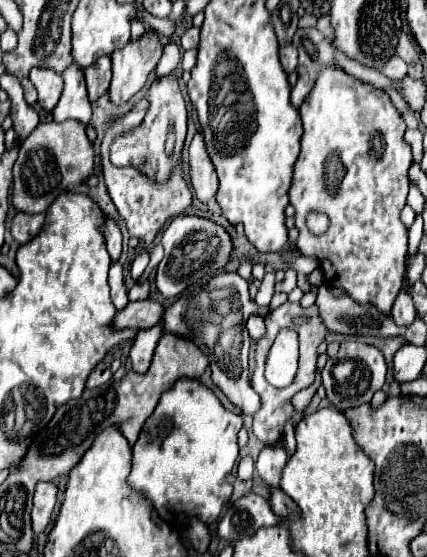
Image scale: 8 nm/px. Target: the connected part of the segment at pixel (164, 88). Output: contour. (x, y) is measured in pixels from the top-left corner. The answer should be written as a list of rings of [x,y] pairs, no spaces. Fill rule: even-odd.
[[[169,74],[169,76],[161,78],[161,80],[155,80],[149,86],[147,100],[149,100],[149,108],[147,108],[147,114],[145,114],[143,122],[139,124],[139,128],[135,128],[129,136],[113,140],[113,144],[111,144],[111,162],[115,166],[133,166],[151,180],[167,182],[171,178],[171,174],[173,174],[173,168],[177,168],[177,164],[181,160],[181,150],[183,150],[183,142],[185,142],[185,134],[187,134],[185,98],[183,98],[183,94],[179,90],[179,84],[177,84],[175,76]],[[169,126],[173,126],[173,132],[175,132],[173,158],[169,158],[165,154],[165,142],[167,142]]]

